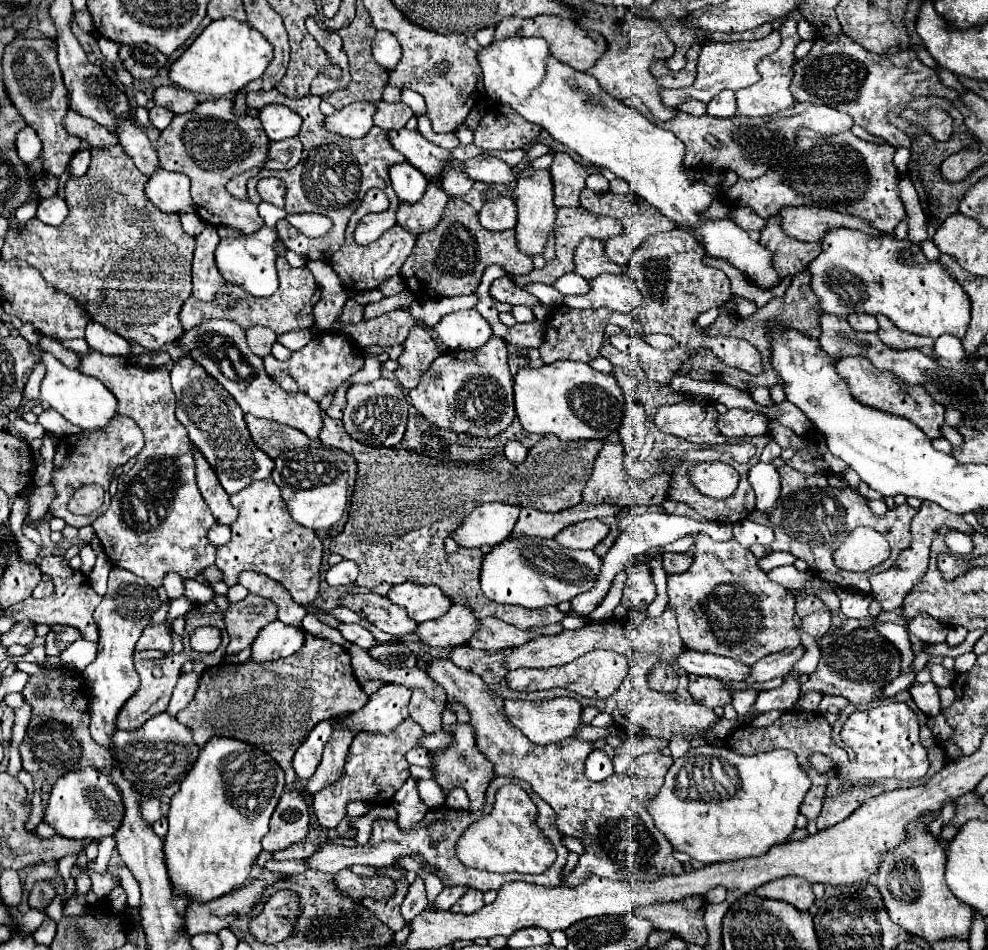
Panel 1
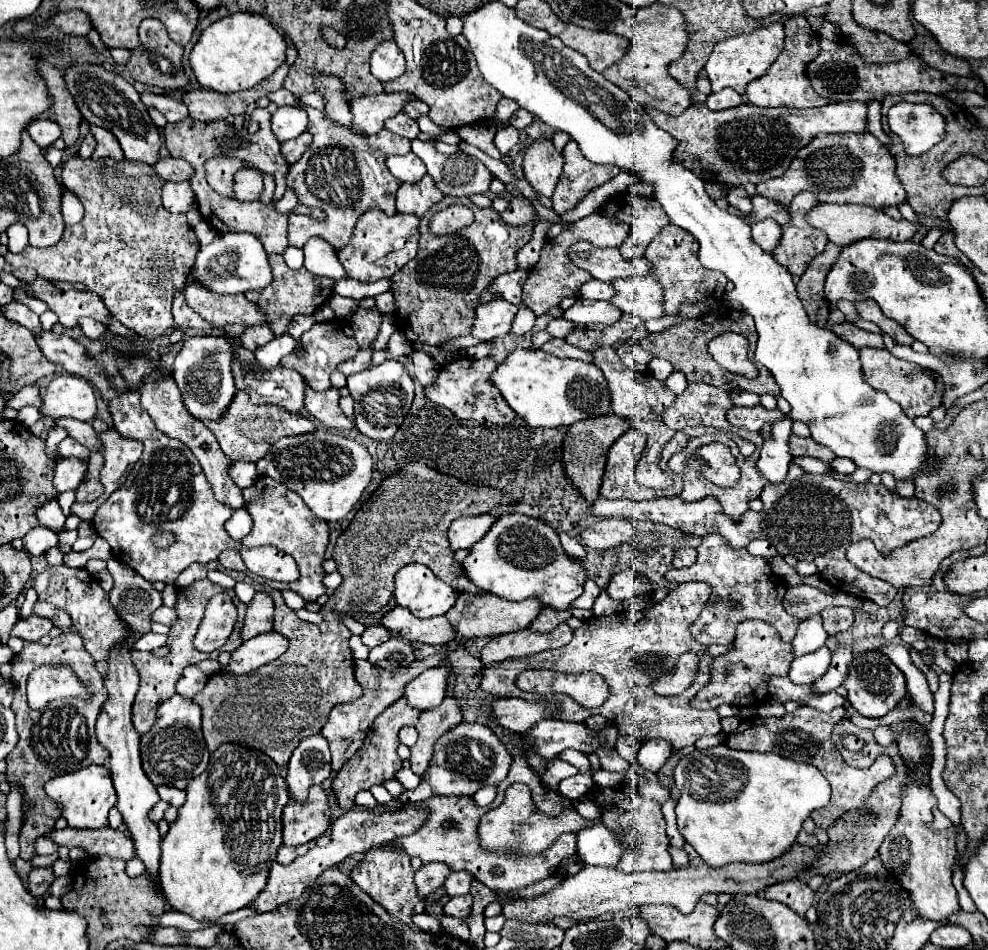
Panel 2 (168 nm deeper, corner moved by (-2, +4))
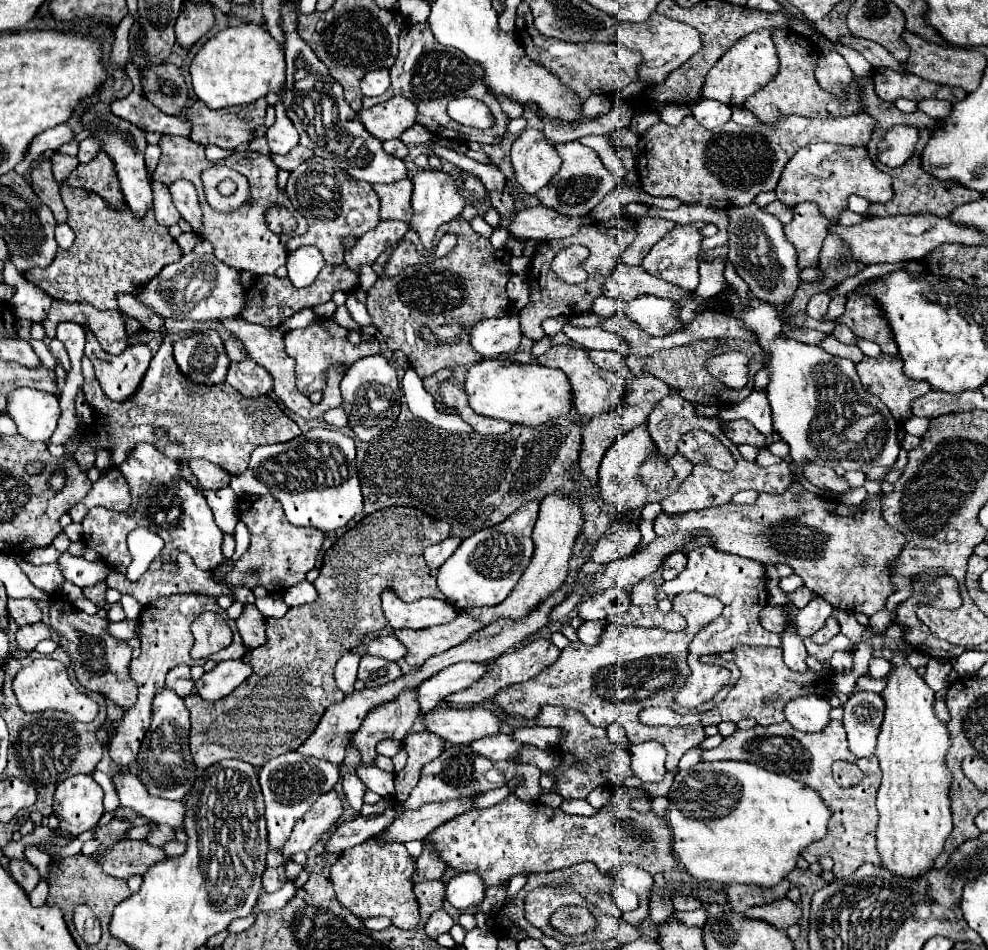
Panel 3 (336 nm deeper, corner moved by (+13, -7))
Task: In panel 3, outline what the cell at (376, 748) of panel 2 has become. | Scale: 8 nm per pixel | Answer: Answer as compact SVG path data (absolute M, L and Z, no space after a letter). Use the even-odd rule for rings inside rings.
M415 690L409 694L401 694L397 702L387 702L377 710L369 712L361 730L351 738L351 744L361 754L361 766L373 766L377 758L377 742L385 738L401 740L409 734L415 720L419 716L419 706L415 698Z

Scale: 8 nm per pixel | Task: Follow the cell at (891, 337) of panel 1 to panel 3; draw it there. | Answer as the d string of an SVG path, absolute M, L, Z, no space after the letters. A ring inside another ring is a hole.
M849 294L845 312L841 318L837 318L837 322L849 326L859 338L879 344L883 354L895 356L899 352L889 326L885 326L885 320L881 318L881 314L877 314L877 306L873 306L873 298Z

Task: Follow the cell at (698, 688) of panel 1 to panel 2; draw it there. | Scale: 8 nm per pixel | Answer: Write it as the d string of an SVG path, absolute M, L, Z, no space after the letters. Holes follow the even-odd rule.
M748 619L738 625L738 633L734 639L734 649L726 655L718 655L714 659L712 681L690 701L696 709L718 709L720 705L734 705L734 707L756 707L766 703L768 695L768 677L770 675L788 675L792 663L792 645L780 639L780 633L756 619Z

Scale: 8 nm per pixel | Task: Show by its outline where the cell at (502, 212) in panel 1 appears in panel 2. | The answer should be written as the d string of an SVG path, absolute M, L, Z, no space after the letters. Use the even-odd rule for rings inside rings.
M514 197L504 213L500 213L502 219L510 225L524 225L524 223L534 223L536 209L530 199L526 197Z

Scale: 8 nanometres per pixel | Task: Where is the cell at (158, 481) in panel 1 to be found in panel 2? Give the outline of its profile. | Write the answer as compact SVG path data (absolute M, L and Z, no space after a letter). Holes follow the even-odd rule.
M40 331L38 337L34 335L34 339L48 361L60 363L68 373L92 381L102 391L102 397L108 401L114 419L114 429L121 436L136 439L144 445L144 453L136 463L136 467L130 471L124 487L114 491L98 507L92 519L96 533L110 543L112 557L116 561L126 563L150 583L154 581L174 583L176 577L188 565L192 563L206 565L210 561L216 561L222 551L236 549L240 551L244 563L248 565L248 571L260 577L284 581L284 583L298 579L296 561L284 551L276 547L244 549L242 543L232 541L232 537L224 529L224 523L230 519L232 509L220 503L212 495L212 487L208 487L208 479L204 477L200 463L194 459L192 451L188 451L188 447L184 447L184 443L180 443L178 439L172 439L156 429L150 415L140 407L138 391L124 391L124 393L114 391L104 371L92 361L86 349L80 343L76 343L72 337L58 335L54 331ZM156 531L172 531L176 535L176 543L164 551L154 549L150 537Z

